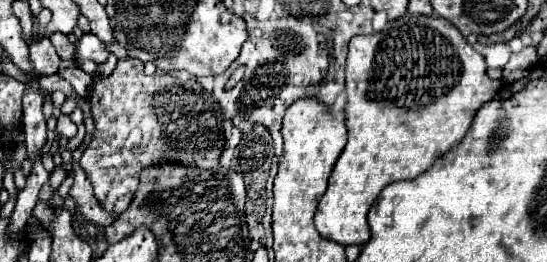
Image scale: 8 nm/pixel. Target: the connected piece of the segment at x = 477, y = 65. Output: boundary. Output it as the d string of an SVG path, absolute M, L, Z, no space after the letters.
M401 16L371 36L355 36L347 56L347 130L349 140L343 148L325 196L315 212L317 232L337 244L365 244L371 236L367 212L379 192L397 180L409 180L427 170L441 154L461 142L475 112L489 102L501 82L487 76L485 58L461 36L461 32L439 16Z

